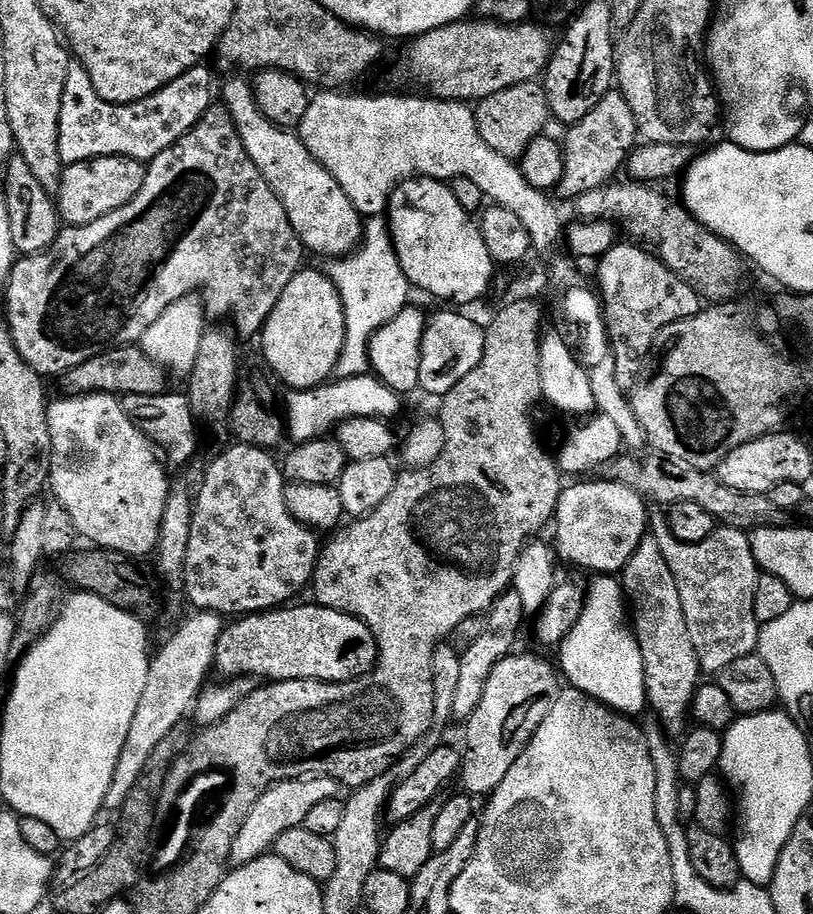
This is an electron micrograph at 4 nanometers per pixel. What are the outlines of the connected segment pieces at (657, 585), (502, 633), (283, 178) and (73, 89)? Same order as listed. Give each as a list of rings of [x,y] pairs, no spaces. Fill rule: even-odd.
[[[651,534],[645,536],[625,566],[622,587],[630,601],[630,627],[642,650],[648,708],[656,711],[665,733],[683,737],[690,724],[692,699],[702,683],[702,673],[698,654],[694,654],[694,642],[690,642],[690,630],[686,630],[678,582],[674,582],[674,574],[670,574],[670,566],[666,566],[662,546],[658,546]]]
[[[503,592],[501,596],[492,603],[491,608],[486,613],[488,621],[484,624],[484,633],[469,646],[463,649],[460,661],[462,662],[462,678],[458,681],[456,697],[452,699],[451,715],[457,716],[460,722],[467,722],[478,710],[478,702],[482,702],[482,694],[486,690],[486,682],[498,666],[507,656],[513,655],[516,639],[520,636],[520,623],[526,619],[526,613],[522,606],[522,597],[514,592]]]
[[[247,79],[232,80],[224,88],[223,107],[232,116],[234,126],[242,138],[242,146],[246,146],[246,154],[250,154],[250,162],[258,166],[262,178],[270,182],[270,186],[280,196],[282,206],[290,218],[290,226],[294,226],[294,234],[298,234],[300,243],[309,253],[327,258],[343,258],[352,255],[364,239],[365,221],[360,211],[346,198],[346,190],[338,186],[334,174],[326,170],[306,150],[295,131],[287,128],[275,128],[258,110],[256,100],[252,97],[252,85]]]
[[[78,62],[68,65],[62,114],[58,122],[58,154],[64,165],[103,156],[125,156],[151,162],[162,150],[174,146],[213,107],[212,72],[208,66],[190,69],[150,98],[133,104],[111,104],[94,90],[90,74]]]

